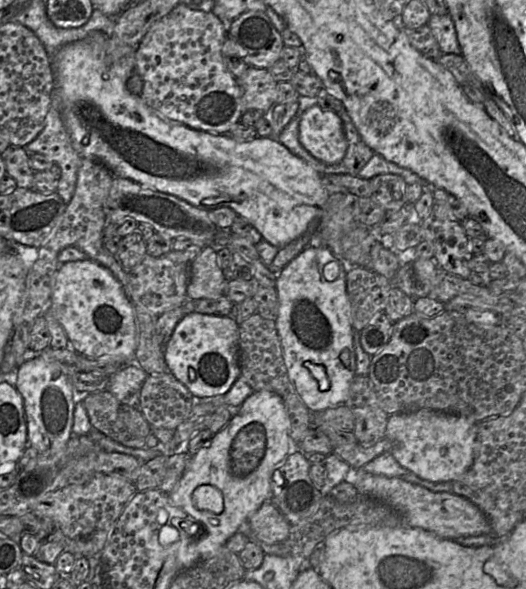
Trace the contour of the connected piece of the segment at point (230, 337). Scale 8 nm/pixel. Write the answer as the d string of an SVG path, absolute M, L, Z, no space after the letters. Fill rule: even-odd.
M193 312L175 327L164 351L170 372L197 398L224 396L240 376L238 363L239 325L231 317ZM189 371L194 372L192 380Z

